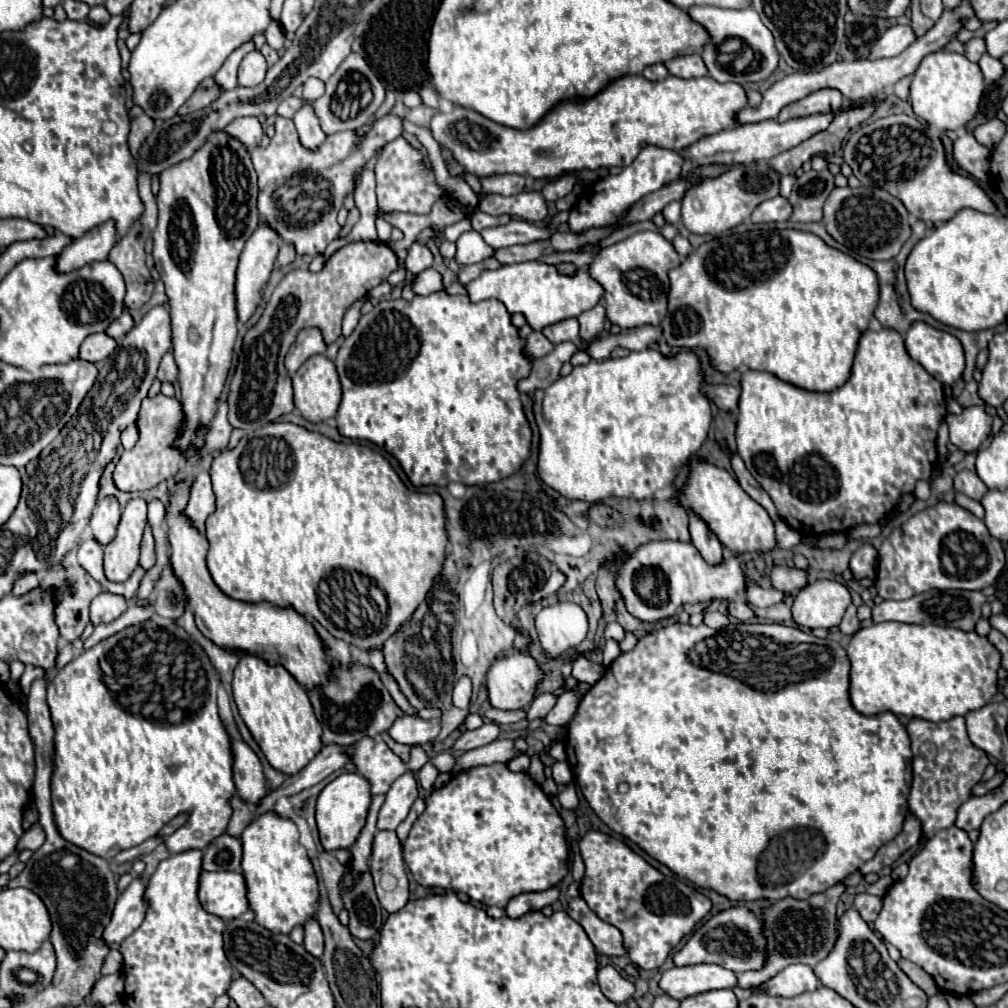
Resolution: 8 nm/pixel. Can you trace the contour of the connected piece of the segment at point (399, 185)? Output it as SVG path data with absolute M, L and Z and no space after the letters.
M404 137L390 141L376 161L376 195L380 211L404 211L404 213L430 213L430 207L438 197L444 197L442 189L434 181L430 167L422 165L422 155Z

